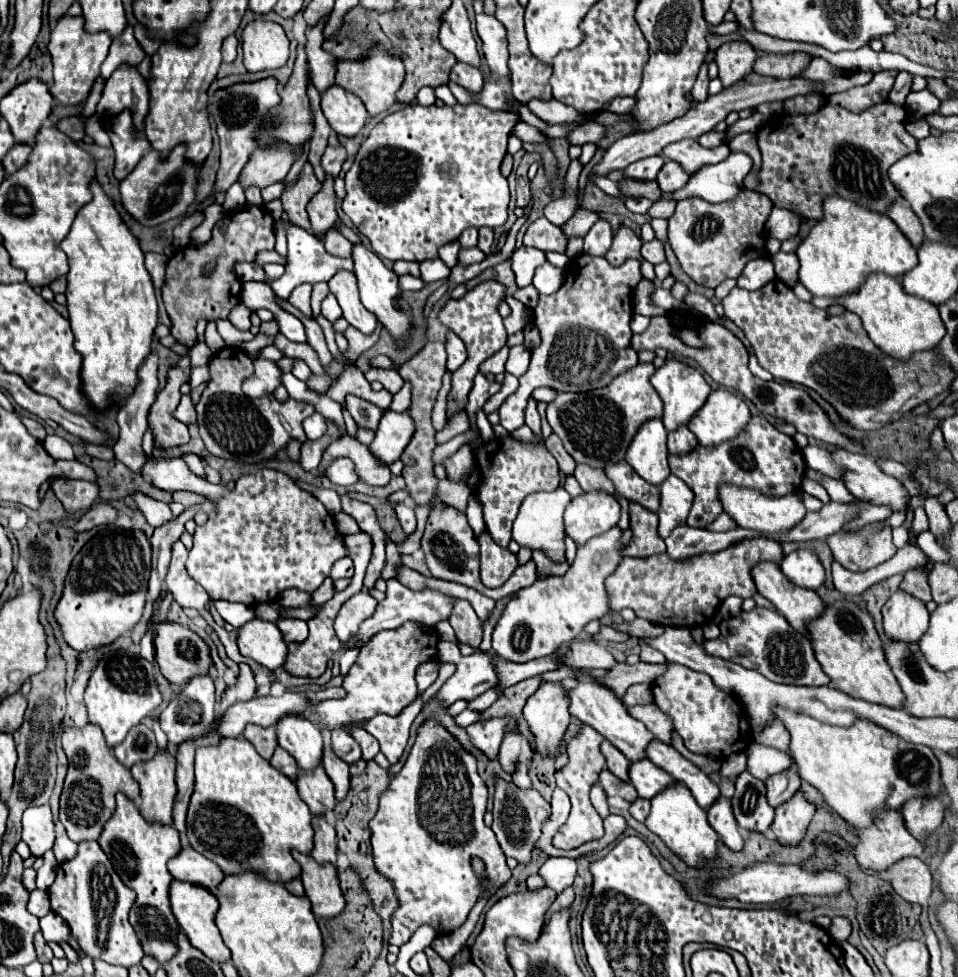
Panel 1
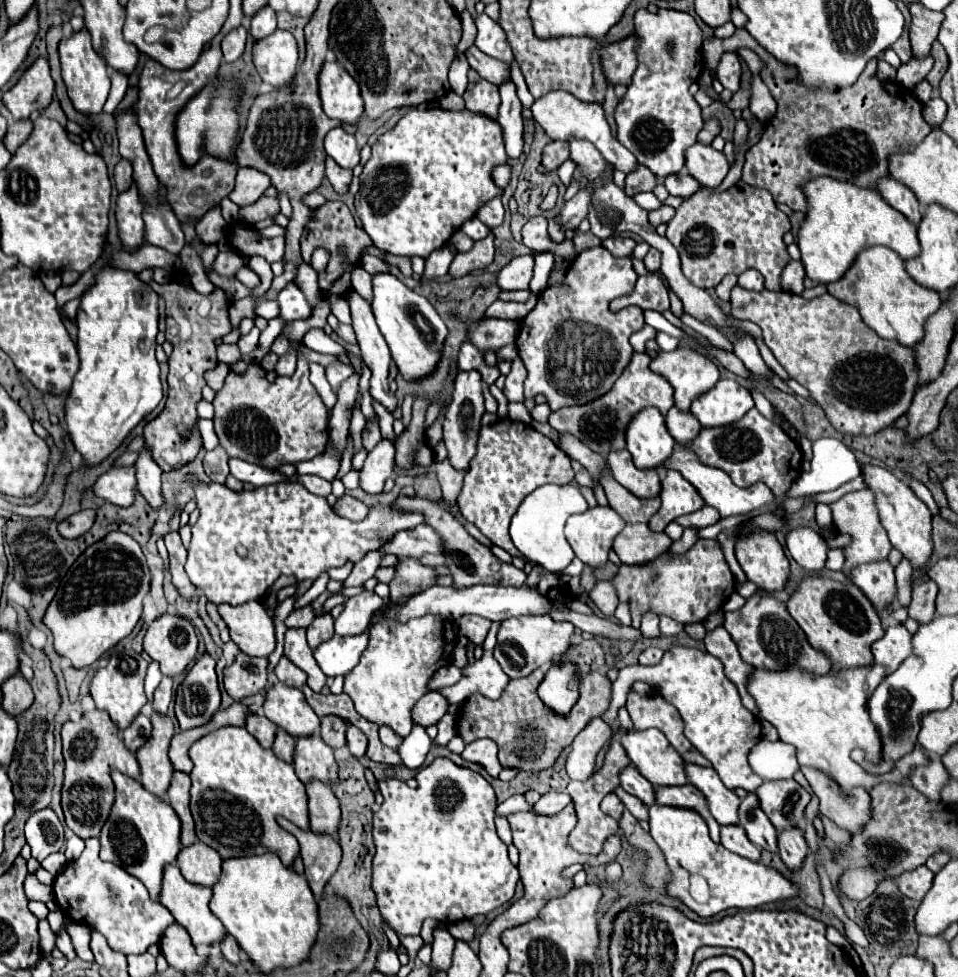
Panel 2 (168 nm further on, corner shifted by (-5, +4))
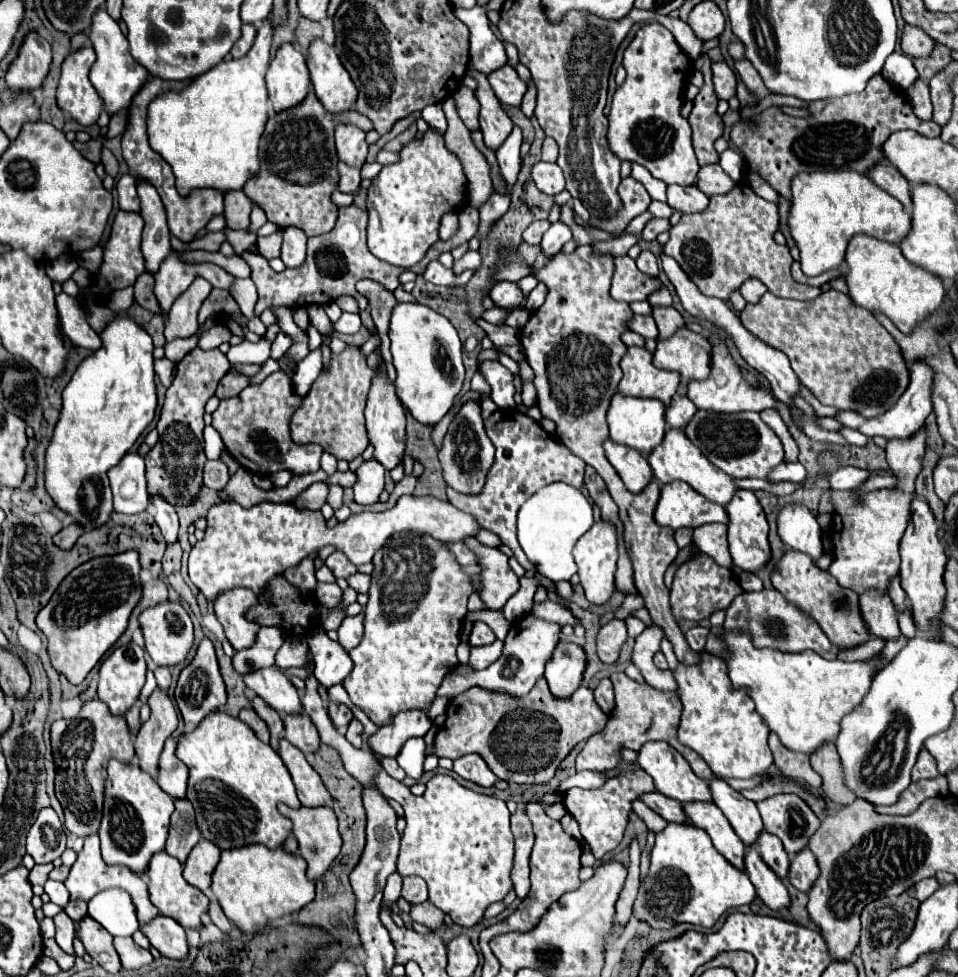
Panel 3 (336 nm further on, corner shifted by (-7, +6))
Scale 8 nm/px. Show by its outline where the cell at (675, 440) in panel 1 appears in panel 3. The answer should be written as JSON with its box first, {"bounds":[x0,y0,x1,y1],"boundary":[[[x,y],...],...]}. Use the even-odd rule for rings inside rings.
{"bounds":[665,393,697,429],"boundary":[[[677,393],[665,411],[667,427],[669,429],[685,429],[687,423],[693,419],[695,411],[697,411],[697,407],[693,405],[693,401],[687,395]]]}

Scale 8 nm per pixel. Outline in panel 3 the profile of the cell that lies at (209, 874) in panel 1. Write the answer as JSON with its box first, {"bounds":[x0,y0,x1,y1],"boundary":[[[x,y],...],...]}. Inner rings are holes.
{"bounds":[185,839,221,891],"boundary":[[[201,839],[189,853],[185,861],[185,879],[187,883],[195,885],[201,891],[207,891],[211,887],[211,875],[215,871],[215,865],[219,863],[221,851],[211,845],[211,841]]]}

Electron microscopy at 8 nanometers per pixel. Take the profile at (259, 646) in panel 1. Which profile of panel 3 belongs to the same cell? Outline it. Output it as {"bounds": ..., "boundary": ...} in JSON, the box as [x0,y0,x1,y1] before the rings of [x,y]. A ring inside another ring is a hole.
{"bounds":[215,589,261,651],"boundary":[[[235,589],[235,593],[223,593],[223,597],[215,599],[215,615],[221,621],[229,643],[241,651],[249,649],[257,641],[257,633],[261,625],[249,621],[245,615],[257,603],[257,595],[251,589]]]}

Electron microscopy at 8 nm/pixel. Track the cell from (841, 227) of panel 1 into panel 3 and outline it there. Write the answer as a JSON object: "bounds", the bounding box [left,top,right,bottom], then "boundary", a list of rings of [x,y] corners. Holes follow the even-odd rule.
{"bounds":[789,169,911,275],"boundary":[[[849,169],[839,171],[811,171],[799,173],[793,177],[791,183],[791,213],[789,213],[789,227],[791,235],[797,241],[801,251],[801,269],[805,275],[821,275],[825,271],[839,269],[845,261],[845,249],[851,237],[863,233],[881,241],[889,241],[899,245],[907,233],[911,233],[911,217],[903,211],[903,205],[895,201],[889,193],[883,193],[867,175],[859,175]]]}

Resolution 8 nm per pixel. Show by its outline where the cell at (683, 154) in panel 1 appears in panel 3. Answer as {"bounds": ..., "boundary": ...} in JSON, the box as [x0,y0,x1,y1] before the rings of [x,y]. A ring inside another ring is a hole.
{"bounds":[697,163,735,195],"boundary":[[[719,163],[713,165],[703,165],[697,173],[697,187],[705,193],[705,195],[723,195],[727,193],[731,187],[735,185],[735,181],[721,169]]]}

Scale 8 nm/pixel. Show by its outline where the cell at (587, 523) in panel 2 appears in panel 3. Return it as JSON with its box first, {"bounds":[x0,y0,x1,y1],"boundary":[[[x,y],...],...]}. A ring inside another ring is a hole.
{"bounds":[573,521,617,605],"boundary":[[[595,521],[591,529],[575,543],[573,557],[579,567],[581,585],[585,589],[585,595],[591,603],[601,605],[605,603],[613,589],[615,589],[615,569],[617,569],[617,527],[611,525],[611,521]]]}

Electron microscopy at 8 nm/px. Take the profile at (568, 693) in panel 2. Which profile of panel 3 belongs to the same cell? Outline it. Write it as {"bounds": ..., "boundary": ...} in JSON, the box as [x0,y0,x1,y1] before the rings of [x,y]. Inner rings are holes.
{"bounds":[545,641,587,699],"boundary":[[[561,641],[553,653],[553,659],[547,663],[545,679],[549,683],[551,693],[557,699],[571,697],[583,679],[583,671],[587,665],[587,657],[581,645]]]}

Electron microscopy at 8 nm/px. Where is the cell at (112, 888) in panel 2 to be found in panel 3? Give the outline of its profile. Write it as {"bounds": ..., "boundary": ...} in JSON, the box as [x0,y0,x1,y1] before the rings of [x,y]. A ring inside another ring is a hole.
{"bounds":[65,835,159,925],"boundary":[[[91,835],[85,839],[85,845],[83,849],[79,851],[77,855],[77,861],[73,863],[71,867],[71,873],[69,877],[65,879],[65,887],[71,895],[73,901],[89,901],[91,897],[95,897],[99,891],[103,889],[109,889],[109,887],[119,887],[123,891],[127,891],[133,899],[133,905],[137,909],[137,919],[139,919],[139,925],[147,925],[151,923],[157,915],[159,915],[159,909],[155,909],[155,905],[149,901],[149,893],[147,893],[147,883],[131,873],[127,867],[121,867],[121,865],[107,865],[103,859],[101,859],[101,851],[99,851],[99,837],[97,835]]]}

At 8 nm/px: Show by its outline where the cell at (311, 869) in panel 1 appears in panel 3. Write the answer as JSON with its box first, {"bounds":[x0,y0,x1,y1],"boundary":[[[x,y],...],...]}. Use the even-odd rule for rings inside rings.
{"bounds":[279,805,341,881],"boundary":[[[279,805],[279,813],[289,817],[293,821],[293,835],[299,841],[299,853],[307,861],[307,877],[311,881],[317,881],[325,875],[333,859],[341,851],[341,835],[337,831],[337,817],[331,807],[319,807],[319,809],[291,809],[287,805]]]}

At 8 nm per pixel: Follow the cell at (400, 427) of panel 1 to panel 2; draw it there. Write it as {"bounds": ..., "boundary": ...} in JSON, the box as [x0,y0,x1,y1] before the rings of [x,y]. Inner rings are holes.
{"bounds":[359,441,395,495],"boundary":[[[379,441],[375,449],[367,455],[361,473],[359,473],[359,487],[365,493],[379,495],[383,491],[385,479],[393,475],[393,461],[395,461],[395,445],[389,441]]]}

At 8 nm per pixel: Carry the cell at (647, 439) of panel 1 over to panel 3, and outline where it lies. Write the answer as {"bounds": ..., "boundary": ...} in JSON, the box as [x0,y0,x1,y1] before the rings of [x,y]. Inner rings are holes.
{"bounds":[607,395,665,455],"boundary":[[[613,395],[609,413],[607,413],[607,423],[611,431],[611,439],[615,443],[627,445],[631,449],[643,451],[649,455],[657,445],[663,443],[665,437],[665,405],[655,399],[629,399],[623,395]]]}

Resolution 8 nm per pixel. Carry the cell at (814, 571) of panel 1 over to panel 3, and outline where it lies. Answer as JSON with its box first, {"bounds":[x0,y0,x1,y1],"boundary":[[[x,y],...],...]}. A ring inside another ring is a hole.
{"bounds":[777,505,823,561],"boundary":[[[785,505],[777,517],[777,529],[781,541],[789,549],[805,553],[813,561],[817,561],[823,555],[819,523],[805,505]]]}

